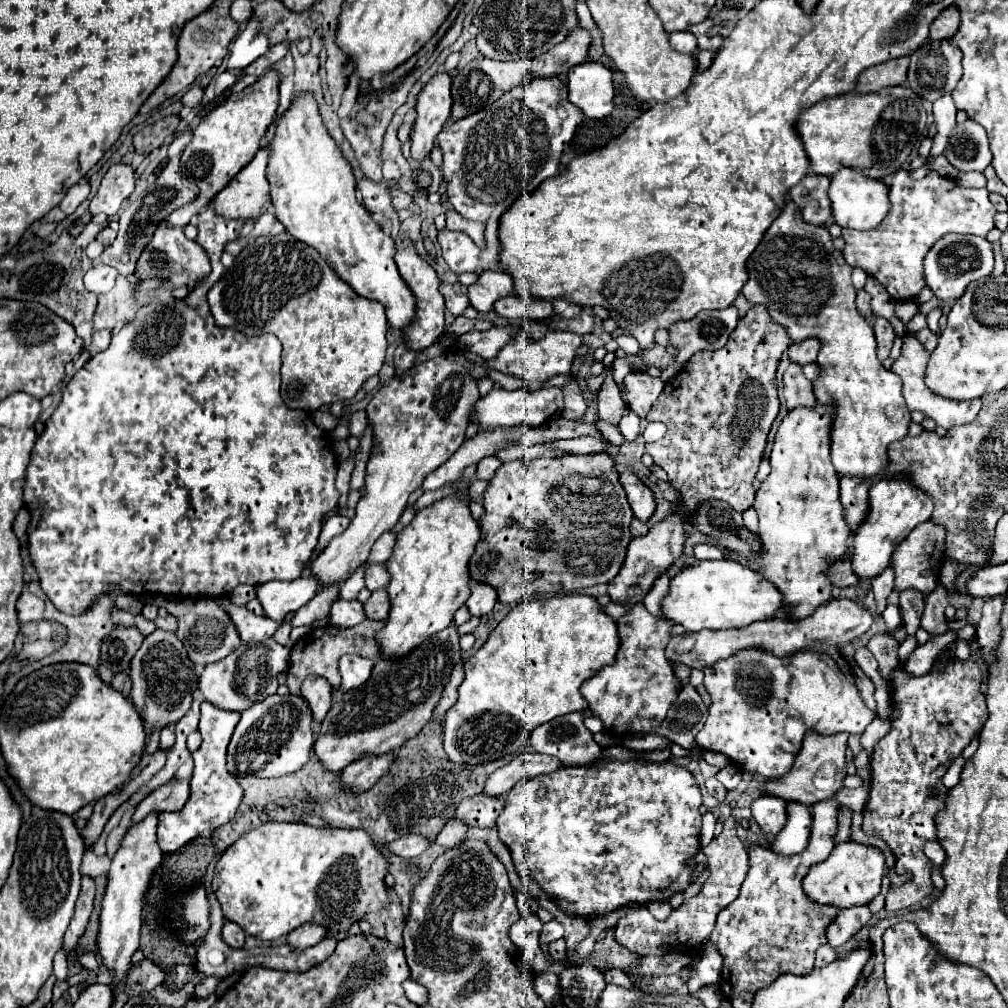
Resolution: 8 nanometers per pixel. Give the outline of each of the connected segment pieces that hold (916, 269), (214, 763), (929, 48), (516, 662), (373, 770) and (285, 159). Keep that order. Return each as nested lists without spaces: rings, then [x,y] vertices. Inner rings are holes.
[[[898,170],[890,188],[890,214],[882,220],[882,226],[868,232],[842,230],[846,242],[844,258],[850,266],[864,268],[884,284],[894,300],[912,300],[926,286],[922,260],[932,244],[948,232],[986,236],[994,228],[994,214],[996,208],[988,200],[986,188],[964,188],[938,172],[928,172],[922,180],[912,180],[908,172]]]
[[[202,702],[202,714],[200,714],[200,734],[202,744],[192,754],[194,756],[194,774],[190,780],[190,798],[186,806],[180,812],[162,812],[158,822],[158,844],[162,852],[170,854],[182,848],[186,842],[210,834],[218,826],[230,822],[236,816],[236,810],[242,800],[242,788],[236,782],[236,778],[226,770],[226,746],[232,738],[234,726],[238,724],[240,714],[226,712],[210,702]]]
[[[950,40],[920,46],[910,56],[908,86],[922,98],[934,102],[954,90],[962,76],[960,60],[962,52]]]
[[[566,594],[554,598],[530,600],[514,610],[492,630],[486,644],[464,664],[466,676],[460,686],[456,704],[448,710],[444,720],[444,750],[454,764],[486,764],[506,754],[518,752],[526,744],[528,734],[536,726],[550,722],[556,716],[582,712],[588,708],[580,694],[580,684],[592,678],[602,666],[616,660],[620,646],[616,622],[602,614],[600,604],[592,596]]]
[[[390,752],[356,760],[342,770],[340,774],[342,786],[346,786],[352,794],[362,794],[370,790],[382,776],[388,774],[392,762],[394,762],[394,756]]]
[[[310,92],[294,98],[290,108],[276,120],[266,178],[270,182],[274,214],[284,224],[286,232],[316,248],[354,292],[380,302],[386,308],[390,326],[402,332],[414,318],[416,300],[398,274],[394,240],[382,232],[370,212],[356,200],[352,166],[322,124],[322,116]]]

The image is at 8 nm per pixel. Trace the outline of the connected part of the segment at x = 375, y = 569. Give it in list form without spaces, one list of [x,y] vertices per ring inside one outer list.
[[[368,564],[364,580],[366,580],[366,588],[368,590],[378,590],[378,588],[386,588],[388,586],[390,574],[388,574],[384,564]]]

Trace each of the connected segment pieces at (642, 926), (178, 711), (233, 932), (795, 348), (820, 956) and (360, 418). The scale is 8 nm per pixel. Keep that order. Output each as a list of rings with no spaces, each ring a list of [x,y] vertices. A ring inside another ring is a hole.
[[[726,818],[722,834],[718,838],[714,838],[708,846],[704,846],[702,852],[706,854],[706,858],[710,862],[710,876],[708,876],[706,884],[702,886],[700,894],[694,898],[688,898],[678,910],[672,910],[670,918],[664,922],[650,916],[646,906],[626,912],[616,924],[616,942],[618,944],[622,944],[624,948],[628,948],[630,952],[636,952],[640,956],[650,956],[650,954],[658,956],[658,954],[666,954],[670,950],[682,950],[682,952],[686,952],[686,948],[694,950],[708,938],[708,934],[716,926],[718,912],[724,910],[738,896],[738,890],[740,890],[742,880],[748,870],[748,850],[736,834],[734,818]]]
[[[154,630],[144,638],[142,648],[136,652],[128,672],[132,680],[130,700],[144,722],[144,730],[150,736],[152,730],[162,730],[166,726],[176,724],[186,710],[190,710],[192,694],[198,688],[198,678],[194,672],[194,664],[188,658],[184,644],[176,638],[174,632]]]
[[[226,920],[226,922],[224,922],[224,928],[222,928],[222,938],[224,938],[224,942],[226,942],[228,946],[232,946],[232,948],[242,948],[242,946],[244,946],[244,940],[246,940],[246,934],[244,934],[244,930],[238,928],[238,924]]]
[[[810,338],[810,340],[806,340],[806,342],[800,342],[800,344],[794,342],[794,344],[788,348],[788,358],[790,358],[790,362],[800,364],[800,366],[814,362],[816,356],[818,356],[818,340],[814,340],[814,338]]]
[[[830,944],[820,946],[820,948],[816,950],[816,968],[826,966],[826,964],[828,964],[828,962],[832,962],[836,956],[838,956],[838,952],[836,952]]]
[[[354,412],[352,422],[350,422],[350,432],[352,432],[352,436],[362,438],[362,434],[366,432],[366,426],[368,426],[368,422],[366,422],[366,412]]]

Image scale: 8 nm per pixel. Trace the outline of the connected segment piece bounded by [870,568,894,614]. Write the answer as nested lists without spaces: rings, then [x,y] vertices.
[[[886,568],[870,584],[872,584],[874,600],[876,600],[876,614],[882,614],[884,608],[886,608],[886,598],[890,596],[890,592],[894,588],[894,572],[892,572],[892,568]]]

